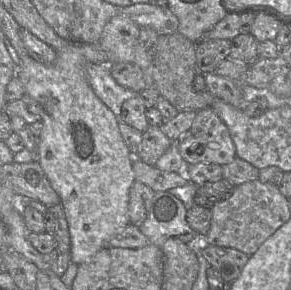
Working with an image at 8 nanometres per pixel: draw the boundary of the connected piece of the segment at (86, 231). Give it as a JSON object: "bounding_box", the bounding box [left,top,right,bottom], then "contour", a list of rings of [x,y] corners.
{"bounding_box":[16,43,135,265],"contour":[[[73,43],[67,45],[62,50],[57,50],[57,58],[52,64],[46,65],[37,62],[30,56],[19,58],[19,64],[16,68],[16,75],[19,77],[26,89],[26,94],[34,99],[41,109],[41,122],[43,124],[42,132],[37,138],[36,158],[42,167],[50,185],[56,191],[60,198],[60,203],[64,209],[68,222],[70,241],[71,241],[71,262],[80,265],[90,261],[101,249],[107,247],[108,242],[127,225],[130,224],[129,219],[129,193],[130,188],[135,180],[135,174],[132,168],[133,155],[130,153],[118,128],[118,118],[113,112],[96,96],[85,74],[85,64],[88,62],[82,54],[82,44],[88,43]]]}

